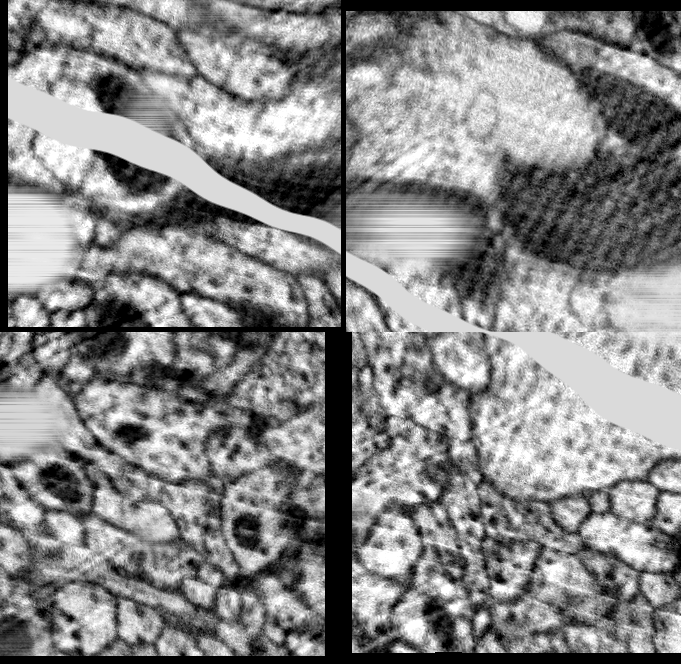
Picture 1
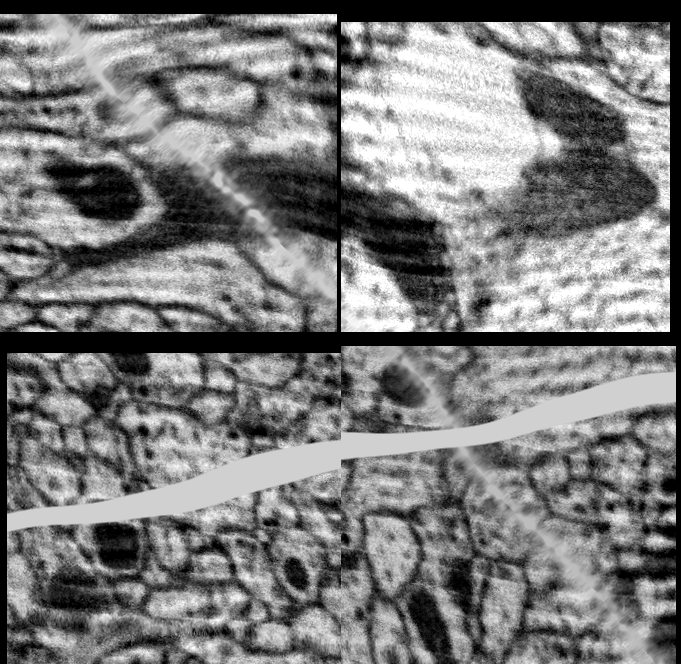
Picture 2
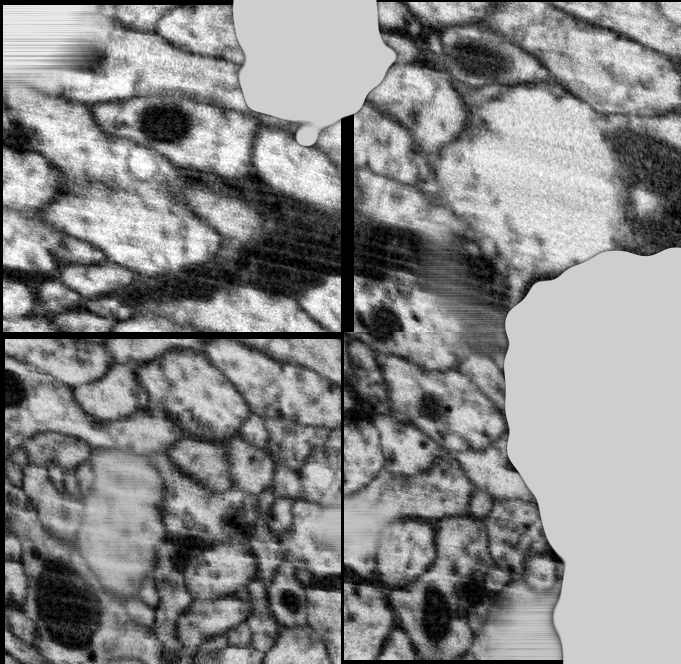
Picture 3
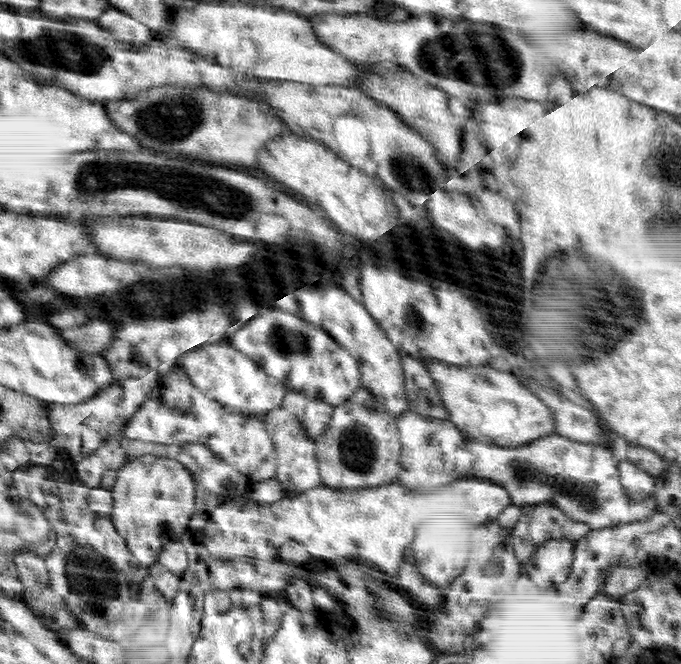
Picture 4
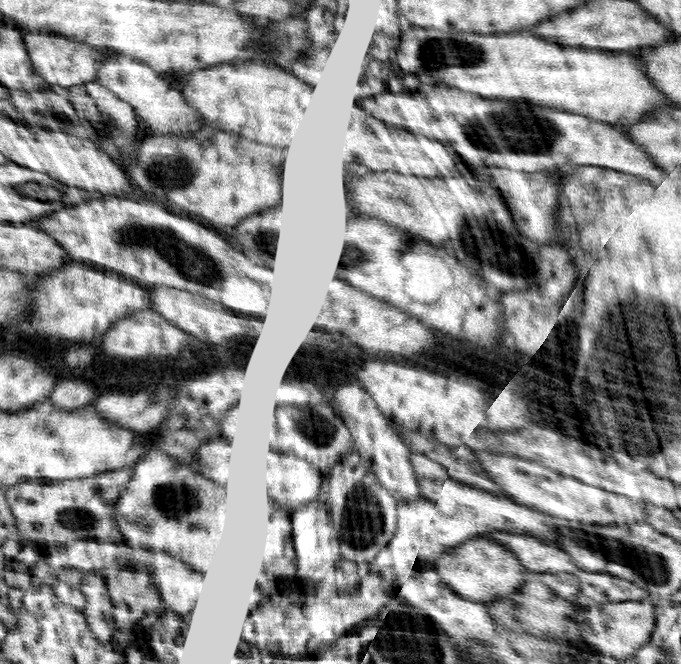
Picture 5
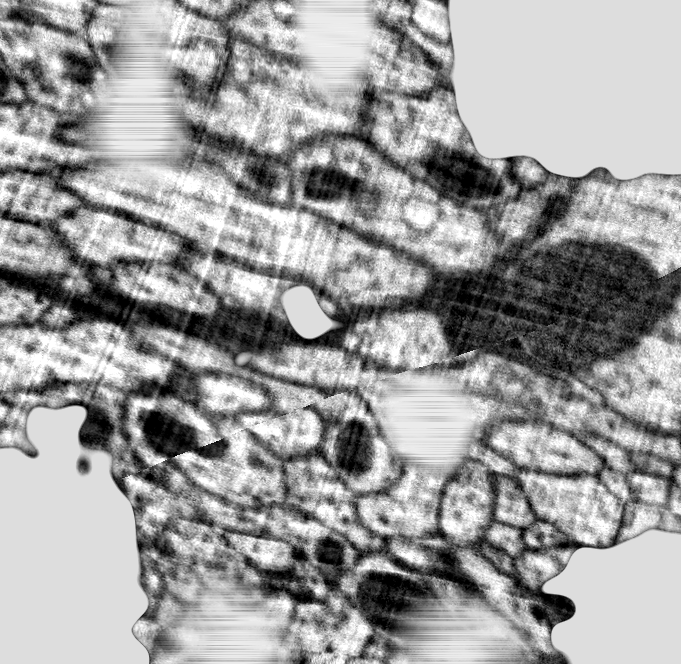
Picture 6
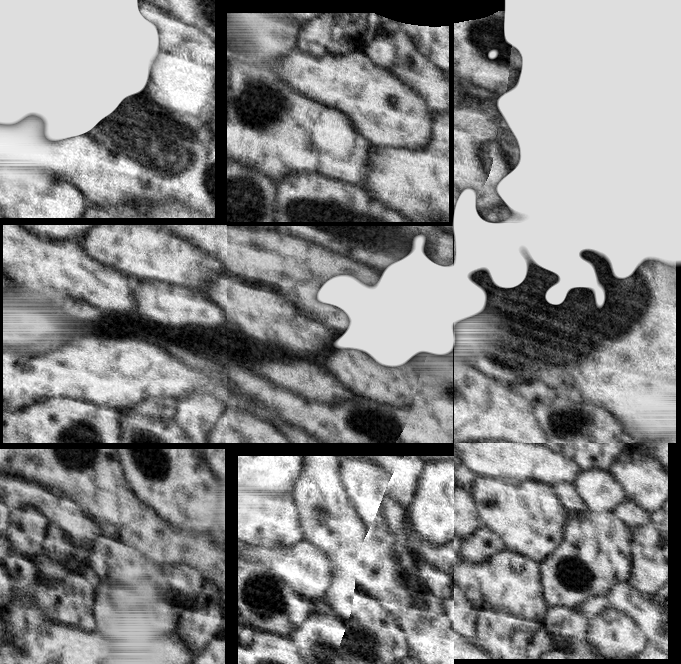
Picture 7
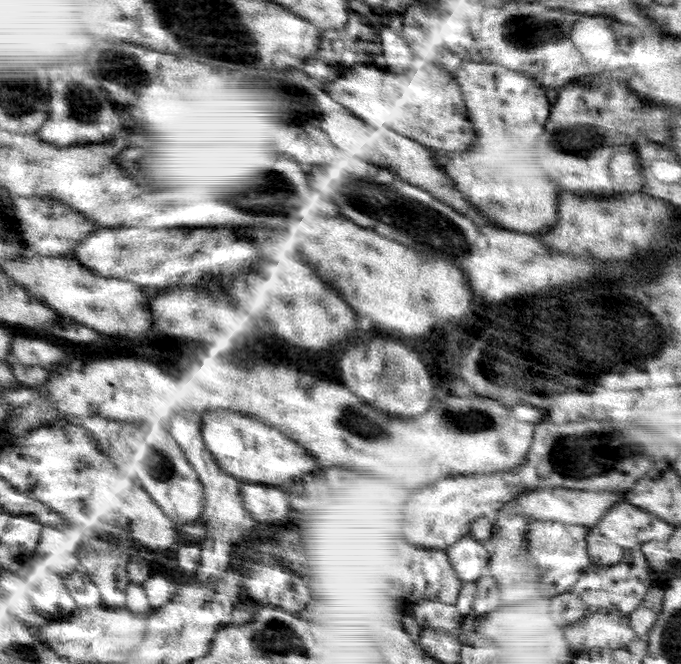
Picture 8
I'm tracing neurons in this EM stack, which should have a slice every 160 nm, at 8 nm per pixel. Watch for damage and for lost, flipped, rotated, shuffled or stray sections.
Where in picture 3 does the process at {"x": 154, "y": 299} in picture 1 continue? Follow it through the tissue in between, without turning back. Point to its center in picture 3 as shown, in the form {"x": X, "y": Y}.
{"x": 195, "y": 393}

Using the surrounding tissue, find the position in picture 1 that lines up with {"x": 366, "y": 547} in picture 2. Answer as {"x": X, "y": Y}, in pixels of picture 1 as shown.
{"x": 371, "y": 522}

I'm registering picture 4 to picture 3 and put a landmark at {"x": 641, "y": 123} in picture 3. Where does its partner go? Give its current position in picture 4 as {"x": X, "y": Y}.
{"x": 666, "y": 113}

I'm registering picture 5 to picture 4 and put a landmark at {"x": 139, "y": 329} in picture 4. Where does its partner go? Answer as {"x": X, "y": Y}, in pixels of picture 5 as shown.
{"x": 149, "y": 394}

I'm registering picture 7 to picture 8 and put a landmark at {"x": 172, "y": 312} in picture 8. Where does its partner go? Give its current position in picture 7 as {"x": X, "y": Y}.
{"x": 192, "y": 310}

